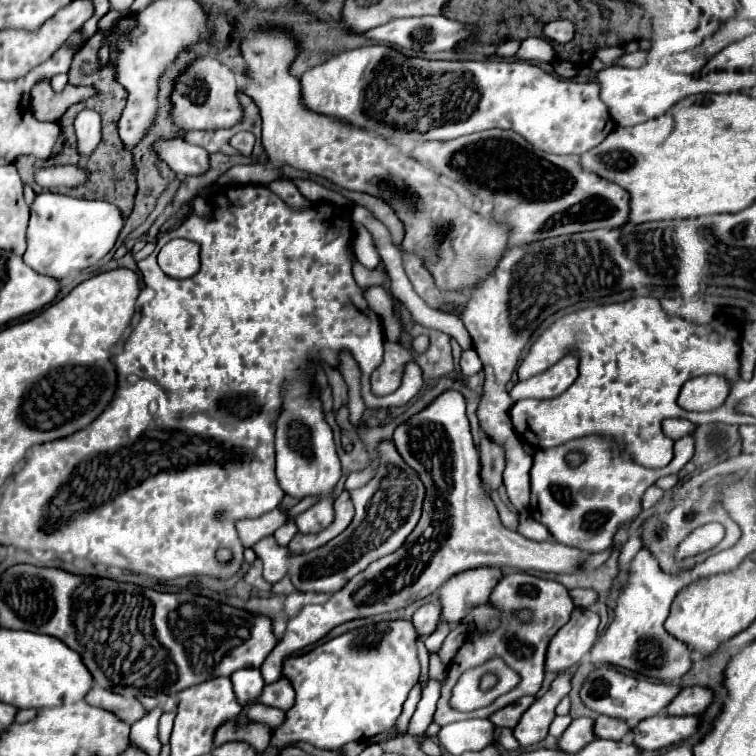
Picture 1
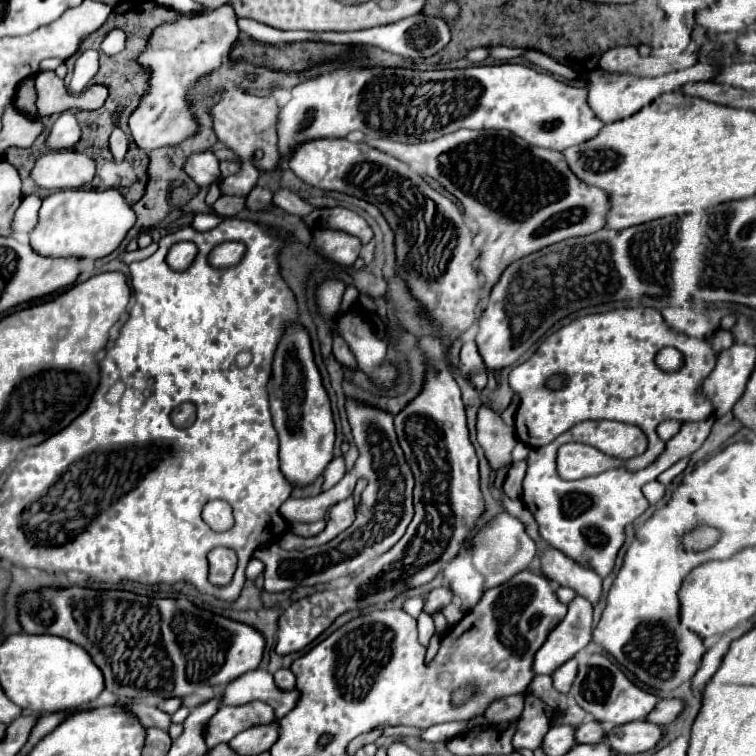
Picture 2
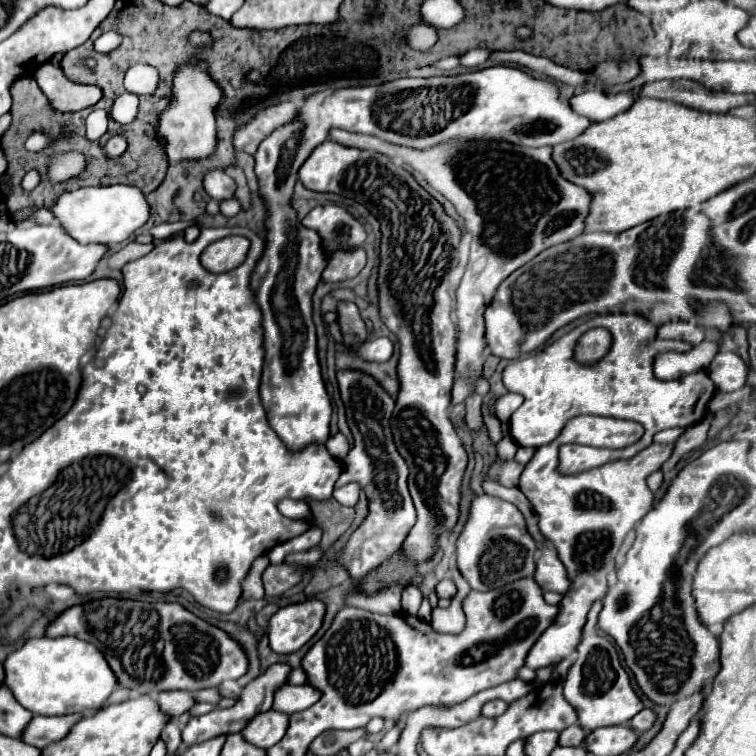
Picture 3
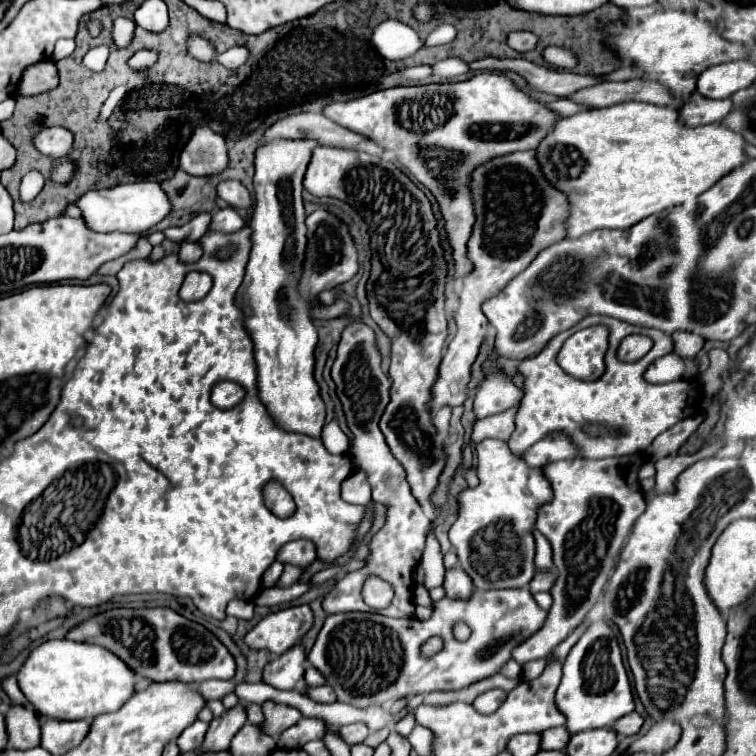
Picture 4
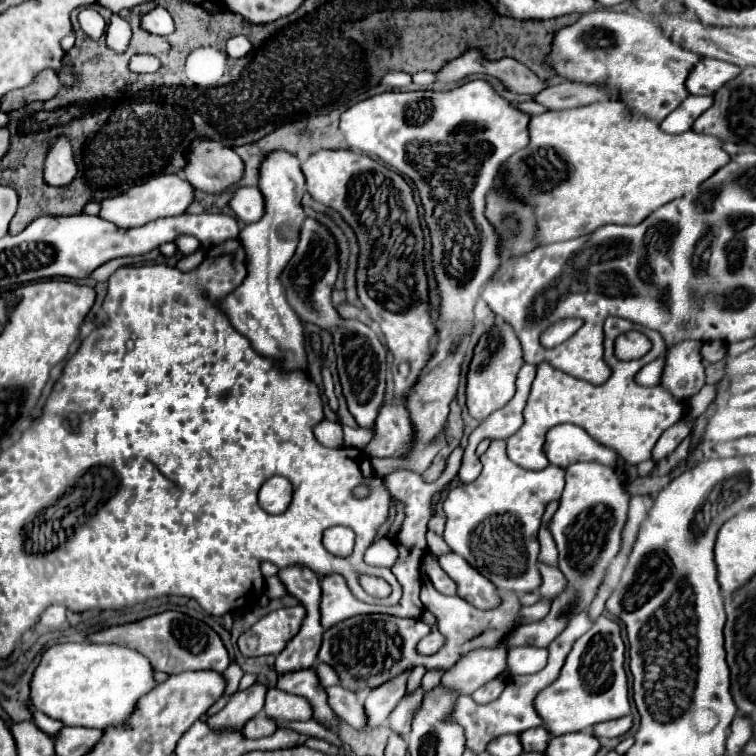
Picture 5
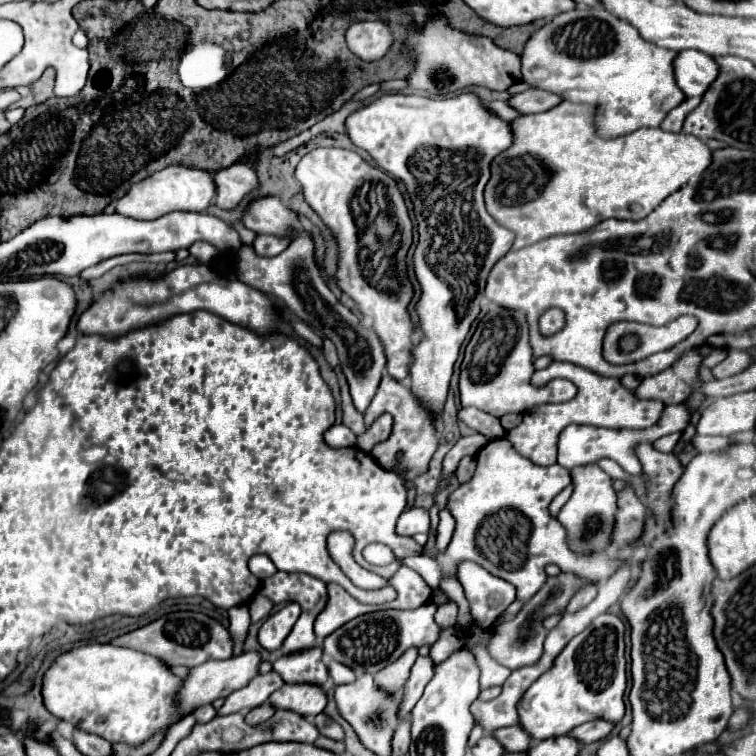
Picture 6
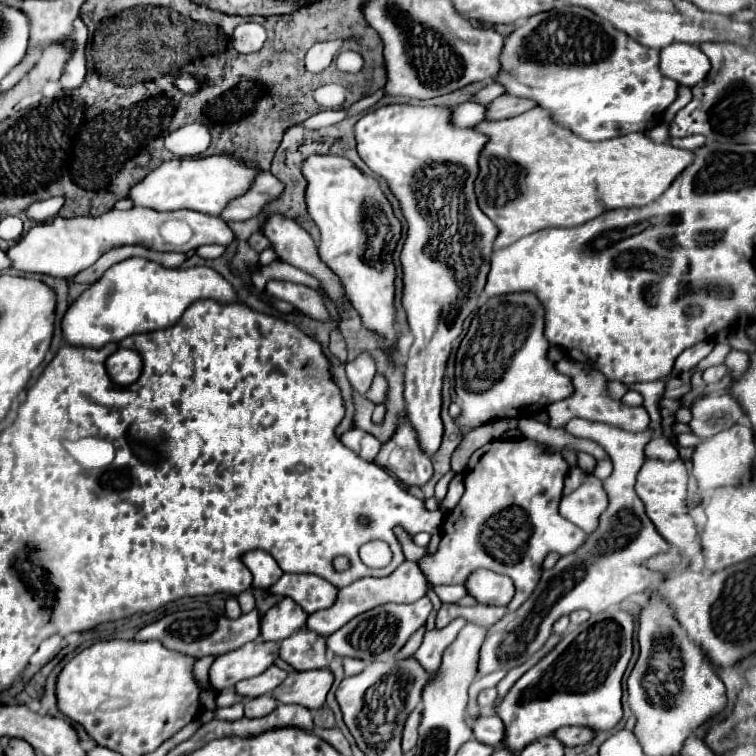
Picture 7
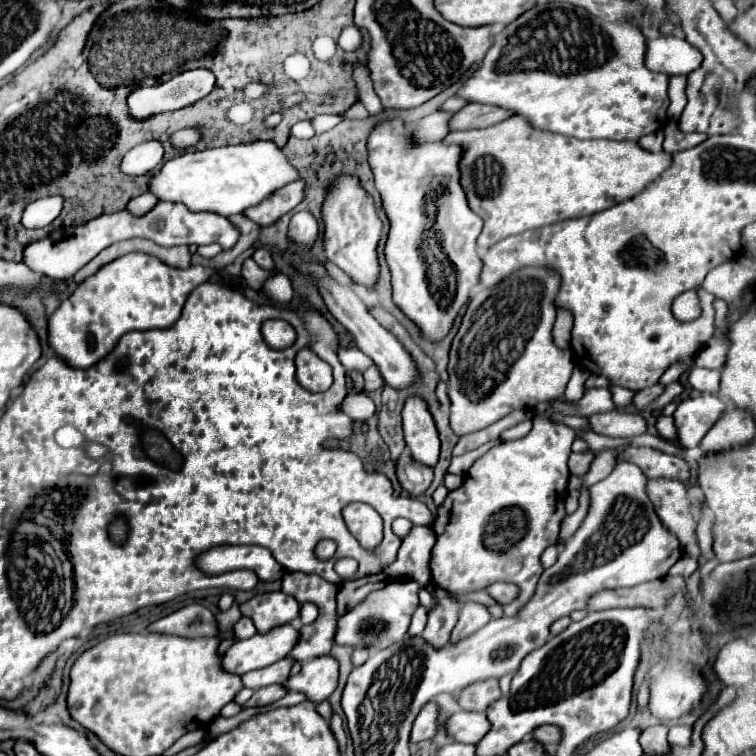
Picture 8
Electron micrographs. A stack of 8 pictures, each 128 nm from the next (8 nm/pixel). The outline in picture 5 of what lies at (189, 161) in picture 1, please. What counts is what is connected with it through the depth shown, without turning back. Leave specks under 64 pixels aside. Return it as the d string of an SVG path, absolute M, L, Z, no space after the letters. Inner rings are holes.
M240 186L230 198L230 208L242 222L250 224L264 216L264 198L256 186L254 188Z

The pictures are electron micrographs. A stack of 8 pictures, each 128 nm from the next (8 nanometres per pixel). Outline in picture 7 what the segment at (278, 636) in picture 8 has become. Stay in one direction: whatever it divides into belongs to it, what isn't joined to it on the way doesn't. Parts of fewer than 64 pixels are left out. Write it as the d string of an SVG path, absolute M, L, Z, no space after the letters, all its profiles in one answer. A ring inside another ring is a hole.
M248 642L246 646L222 654L212 662L212 670L208 672L210 684L218 692L224 688L234 688L240 680L262 674L268 666L274 664L276 656L276 642Z

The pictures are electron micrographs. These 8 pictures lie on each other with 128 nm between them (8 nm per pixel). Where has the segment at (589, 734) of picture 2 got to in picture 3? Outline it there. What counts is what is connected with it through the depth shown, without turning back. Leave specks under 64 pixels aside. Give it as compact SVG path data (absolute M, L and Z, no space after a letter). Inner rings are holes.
M578 724L566 728L564 732L560 732L560 746L582 746L582 740L586 738L586 730L582 730Z

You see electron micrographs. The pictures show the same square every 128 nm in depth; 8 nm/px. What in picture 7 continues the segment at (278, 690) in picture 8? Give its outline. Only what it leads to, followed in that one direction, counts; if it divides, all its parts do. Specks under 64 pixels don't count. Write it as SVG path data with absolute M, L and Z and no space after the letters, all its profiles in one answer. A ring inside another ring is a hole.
M264 694L256 700L246 700L246 712L244 714L248 718L262 718L262 716L270 714L276 706L278 706L278 702L270 694Z

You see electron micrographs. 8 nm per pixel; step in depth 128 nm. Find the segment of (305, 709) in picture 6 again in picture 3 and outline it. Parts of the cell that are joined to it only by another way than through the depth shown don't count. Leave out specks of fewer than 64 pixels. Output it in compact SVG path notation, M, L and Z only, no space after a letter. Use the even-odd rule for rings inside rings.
M268 710L264 714L254 716L240 734L242 734L242 738L246 738L246 742L250 742L258 748L270 748L276 742L280 742L282 736L286 734L288 720L290 718L286 714Z

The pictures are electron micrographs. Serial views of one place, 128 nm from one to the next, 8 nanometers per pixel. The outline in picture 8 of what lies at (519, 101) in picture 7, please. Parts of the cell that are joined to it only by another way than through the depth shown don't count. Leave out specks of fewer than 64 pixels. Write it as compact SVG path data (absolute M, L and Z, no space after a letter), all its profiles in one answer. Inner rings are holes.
M468 104L450 120L452 130L468 130L468 128L486 128L510 118L514 112L506 112L504 108L494 108L492 104Z

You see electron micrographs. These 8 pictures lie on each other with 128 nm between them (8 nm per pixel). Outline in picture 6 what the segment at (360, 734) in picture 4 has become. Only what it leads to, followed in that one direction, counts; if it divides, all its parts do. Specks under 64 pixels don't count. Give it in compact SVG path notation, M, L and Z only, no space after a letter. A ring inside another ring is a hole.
M412 648L412 650L406 652L406 656L402 656L400 660L396 660L394 664L390 664L390 666L384 668L382 672L378 672L378 676L374 676L376 686L378 686L382 692L386 692L388 696L398 694L398 692L404 688L404 684L406 684L406 680L408 680L408 676L410 676L410 668L414 666L416 656L418 656L418 650Z

